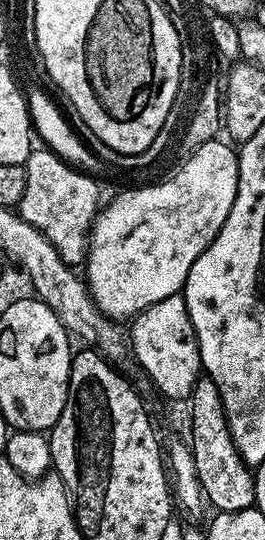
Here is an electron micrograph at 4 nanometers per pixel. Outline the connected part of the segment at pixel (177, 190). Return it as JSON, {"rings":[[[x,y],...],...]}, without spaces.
{"rings":[[[221,141],[208,142],[192,151],[181,170],[175,171],[166,182],[123,191],[94,218],[93,229],[89,232],[89,249],[83,263],[83,277],[95,304],[109,318],[132,320],[151,308],[151,304],[159,304],[159,300],[167,300],[167,296],[184,291],[191,264],[199,260],[199,256],[215,240],[219,228],[223,228],[239,188],[238,151],[228,141]]]}

